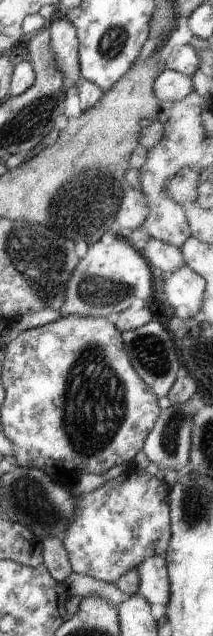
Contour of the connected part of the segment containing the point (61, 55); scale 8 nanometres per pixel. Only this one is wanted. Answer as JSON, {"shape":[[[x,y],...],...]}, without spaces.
{"shape":[[[56,16],[46,26],[51,37],[51,48],[57,59],[57,68],[64,74],[65,79],[65,114],[80,115],[76,82],[82,78],[79,68],[79,37],[77,29],[68,18]]]}

